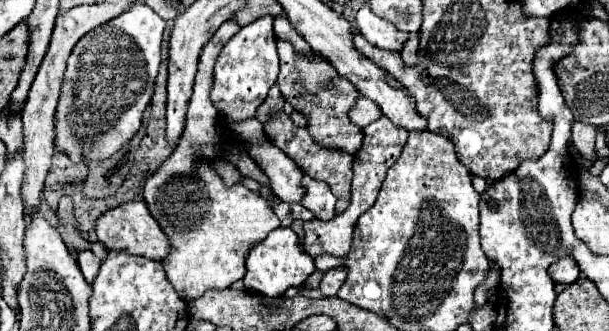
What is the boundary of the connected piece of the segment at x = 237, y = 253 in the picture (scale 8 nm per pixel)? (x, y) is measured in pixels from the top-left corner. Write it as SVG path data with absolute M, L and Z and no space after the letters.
M227 20L205 44L199 58L199 72L195 76L193 96L189 100L185 132L171 158L147 180L145 204L153 218L161 224L171 240L171 256L163 262L167 276L177 294L191 302L211 288L229 288L233 282L245 276L245 256L249 250L267 238L267 234L279 226L279 218L269 208L267 200L253 194L241 184L225 188L223 180L211 168L211 164L197 160L195 146L213 144L219 138L219 122L215 106L209 98L213 64L221 48L241 30L237 20Z

